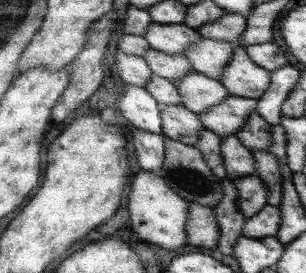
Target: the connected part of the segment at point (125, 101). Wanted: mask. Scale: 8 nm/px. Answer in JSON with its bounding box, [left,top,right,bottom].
[115,83,163,134]

